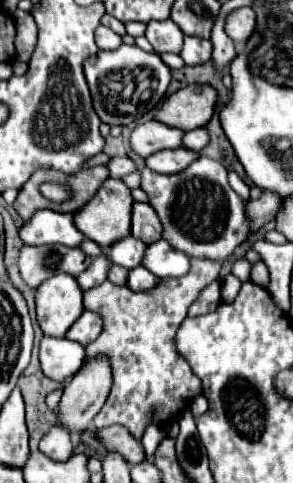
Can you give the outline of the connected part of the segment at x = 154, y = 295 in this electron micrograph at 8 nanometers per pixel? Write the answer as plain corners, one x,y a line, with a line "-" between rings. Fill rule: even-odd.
190,258
190,272
186,276
166,278
158,288
154,288
154,292
132,292
126,286
116,286
106,280
84,294
84,310
92,310
102,316
102,332
86,346
86,360
90,360
90,356
106,356
114,372
110,396
106,398
102,412
94,418
96,428
120,424
128,428
136,440
142,440
148,424
158,422
162,428
168,426
168,420
172,420
172,408
176,420
180,410
186,410
190,400
202,394
202,382
188,362
178,356
172,340
186,318
188,306
206,284
218,278
218,272
218,260
-
162,408
170,410
166,410
160,420
158,412

